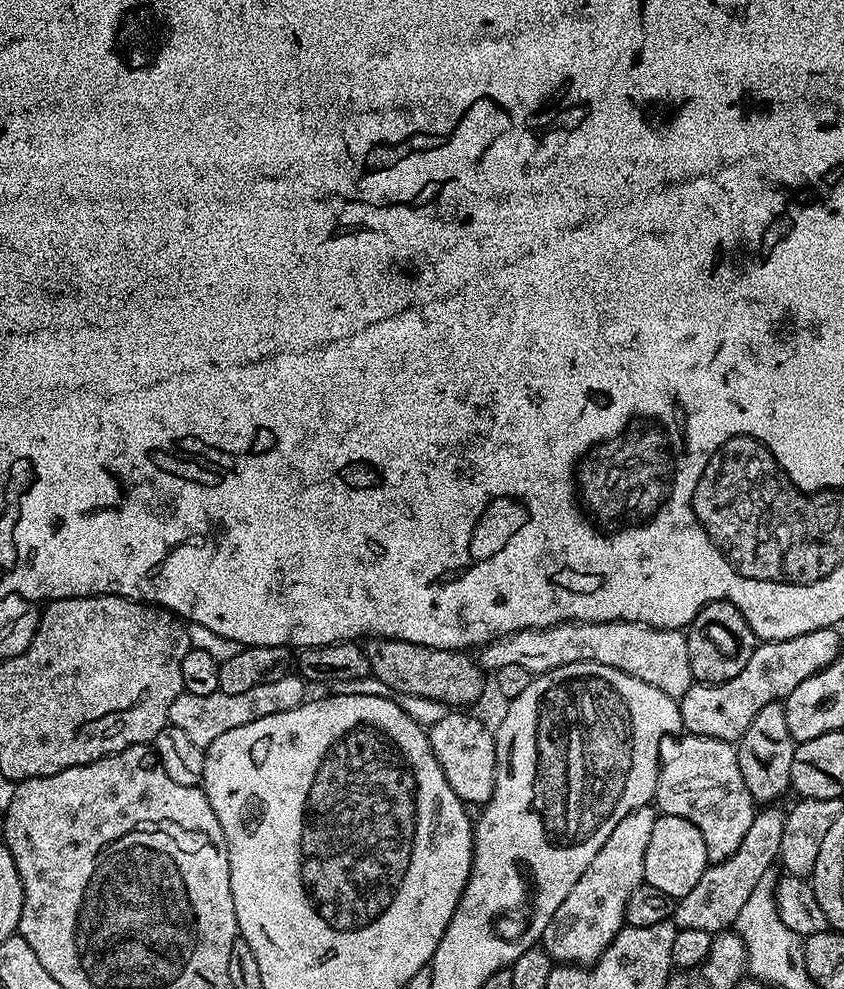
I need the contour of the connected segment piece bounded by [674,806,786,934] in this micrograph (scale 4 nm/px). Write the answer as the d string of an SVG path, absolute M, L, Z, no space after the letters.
M764 806L757 811L754 822L750 822L750 830L746 830L746 838L742 838L742 846L730 854L730 858L709 863L708 869L698 878L694 890L690 894L679 897L674 908L674 923L677 929L706 930L719 934L731 929L736 923L742 905L750 898L754 886L762 880L762 874L768 872L779 857L779 846L782 841L782 830L785 809L780 806Z

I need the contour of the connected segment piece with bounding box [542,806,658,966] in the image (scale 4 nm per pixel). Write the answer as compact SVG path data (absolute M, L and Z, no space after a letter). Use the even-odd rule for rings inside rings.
M652 806L630 810L630 814L614 826L610 838L602 842L602 850L594 854L594 862L586 866L586 874L574 882L574 890L566 894L566 902L554 910L554 918L550 918L546 926L542 947L553 961L577 966L594 964L625 927L626 902L632 891L644 883L646 846L650 846L650 834L654 831L657 815L657 809Z

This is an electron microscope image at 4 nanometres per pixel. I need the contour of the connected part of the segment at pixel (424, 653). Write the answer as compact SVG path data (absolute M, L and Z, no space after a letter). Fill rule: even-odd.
M372 638L363 645L370 662L370 674L386 682L398 694L415 694L417 698L434 698L445 706L468 706L484 692L485 669L467 651L455 648L427 648L405 640Z

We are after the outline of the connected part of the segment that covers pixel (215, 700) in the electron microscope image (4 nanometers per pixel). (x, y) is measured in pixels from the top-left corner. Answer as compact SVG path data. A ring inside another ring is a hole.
M289 674L278 678L275 682L265 682L262 686L254 686L242 694L190 694L181 692L170 706L169 724L178 726L190 737L190 742L199 748L208 748L214 738L226 734L226 730L235 730L238 726L246 726L246 722L258 722L258 718L270 718L270 714L282 714L286 710L294 710L305 703L304 687L306 681L299 674Z

